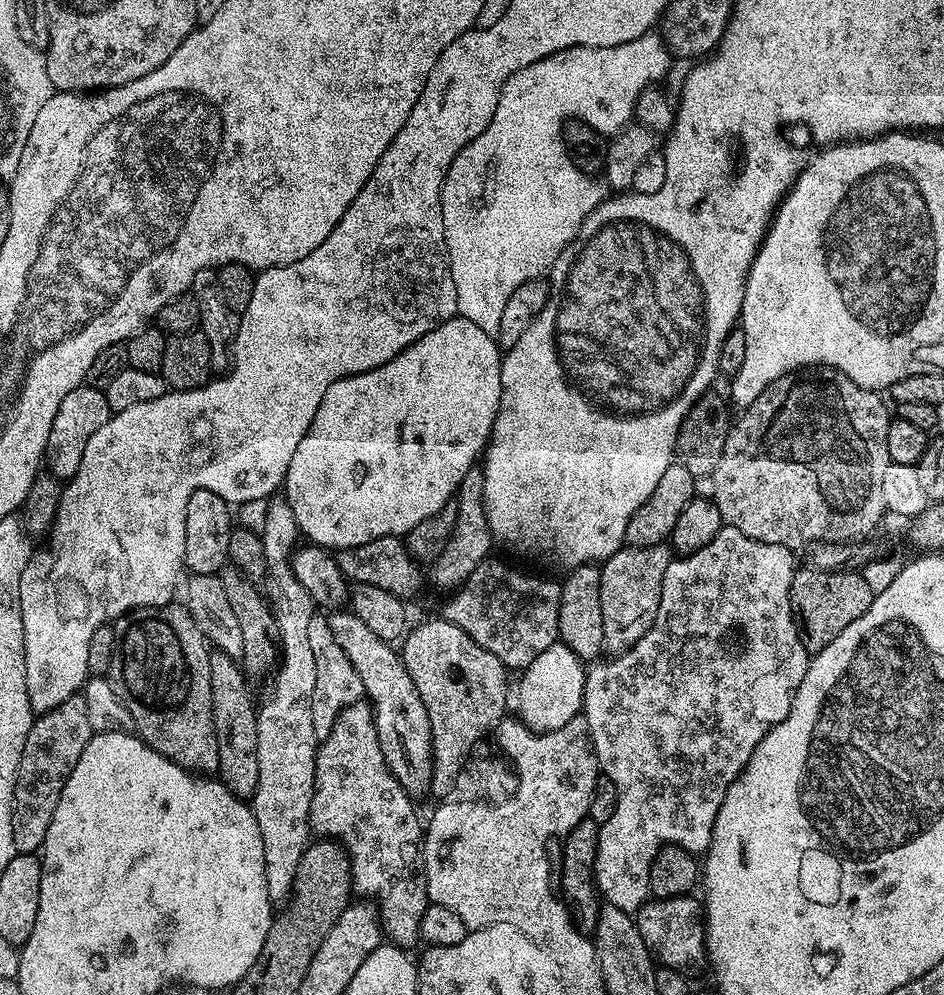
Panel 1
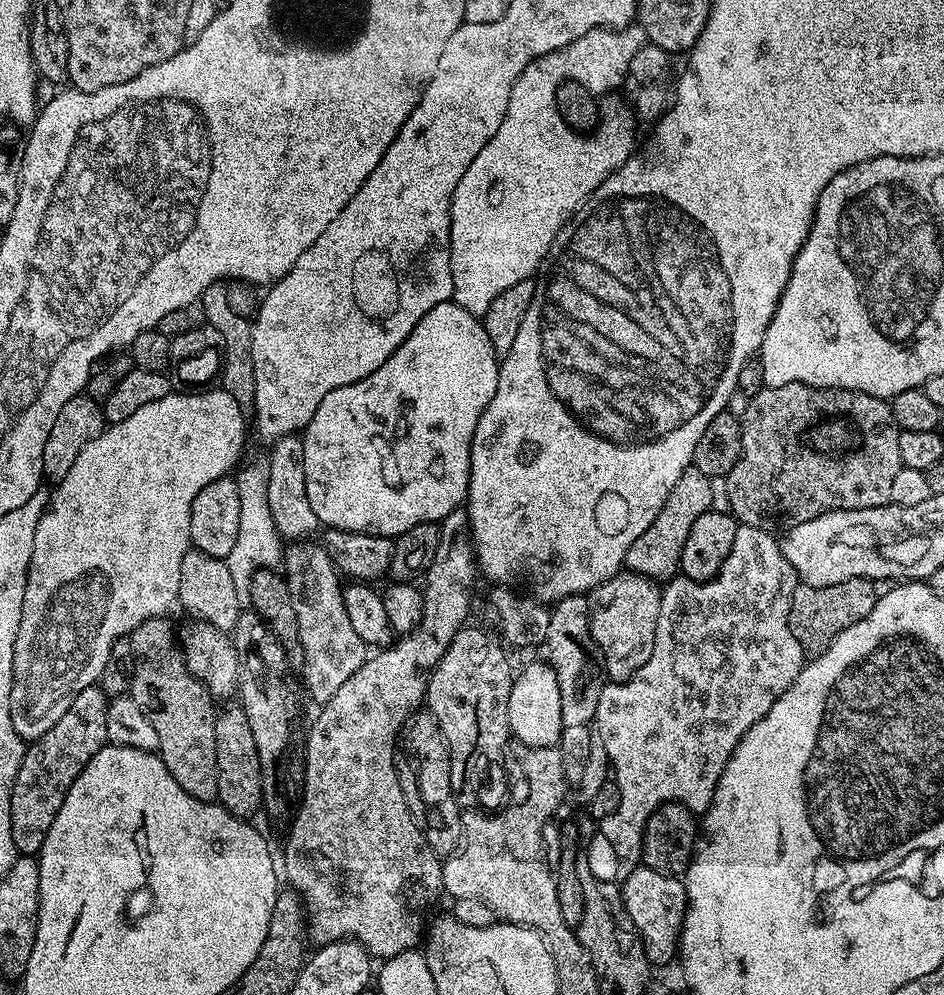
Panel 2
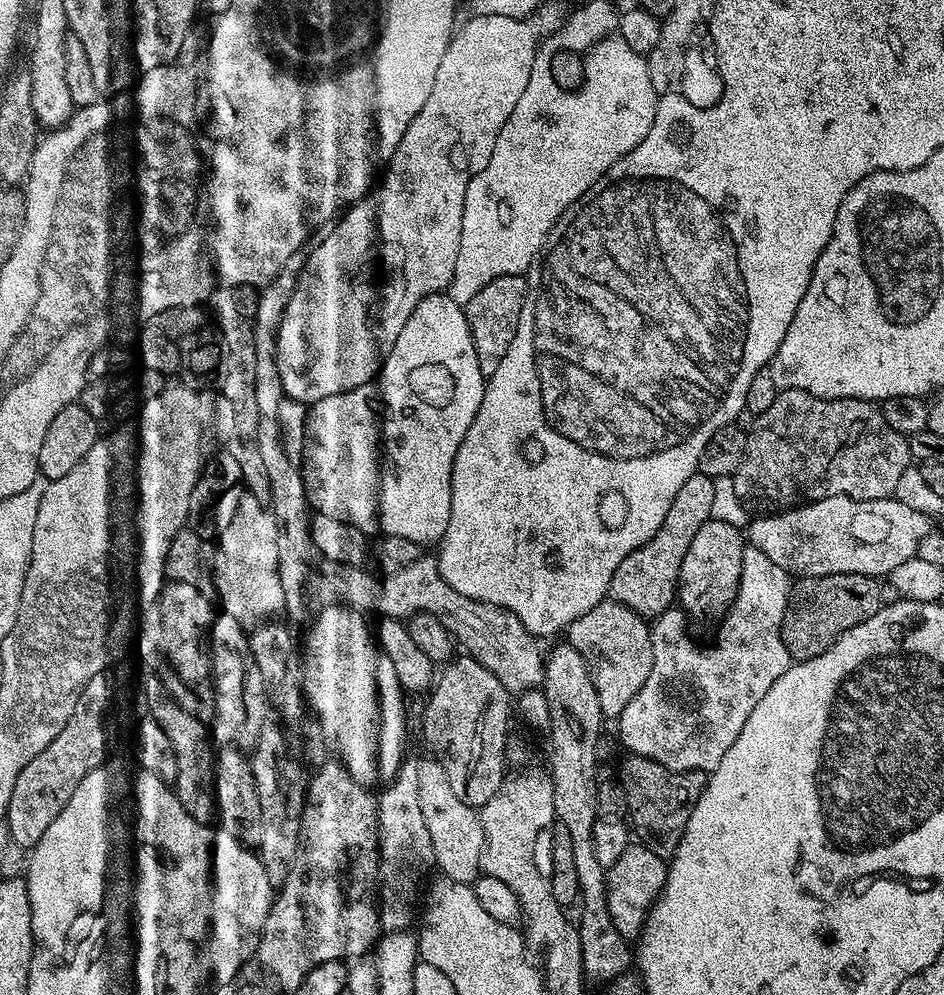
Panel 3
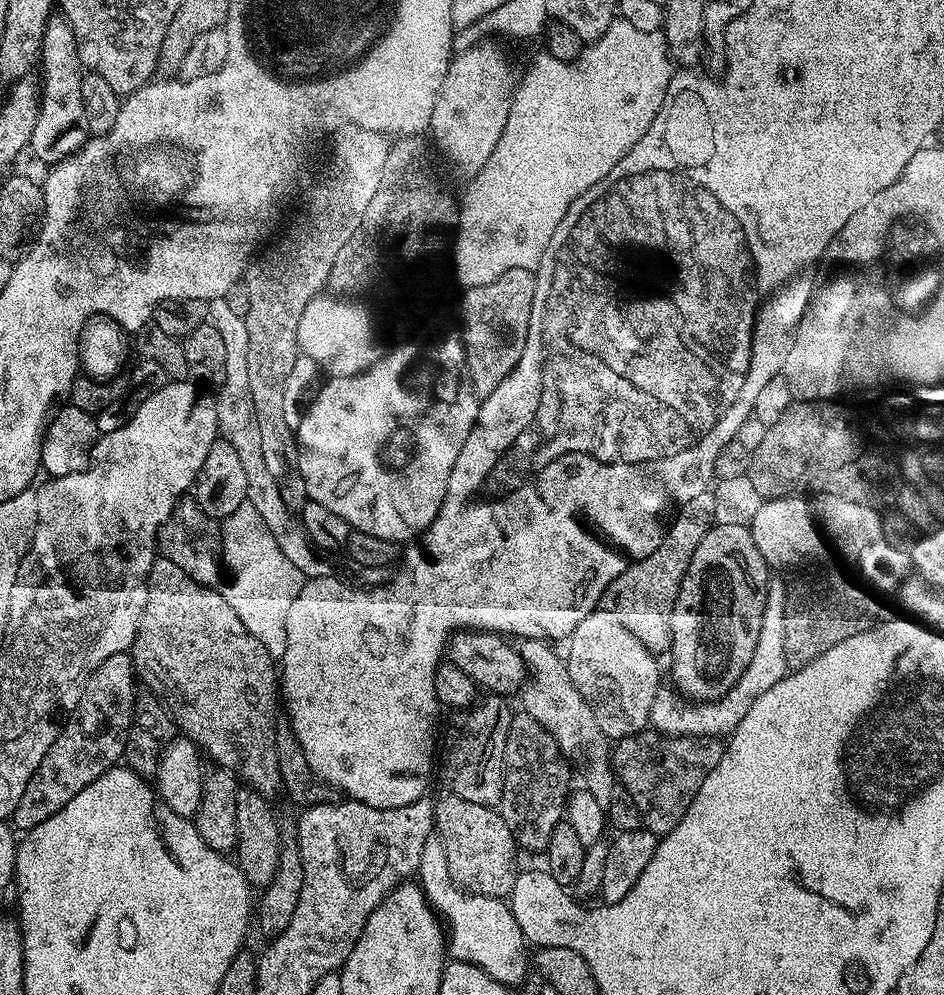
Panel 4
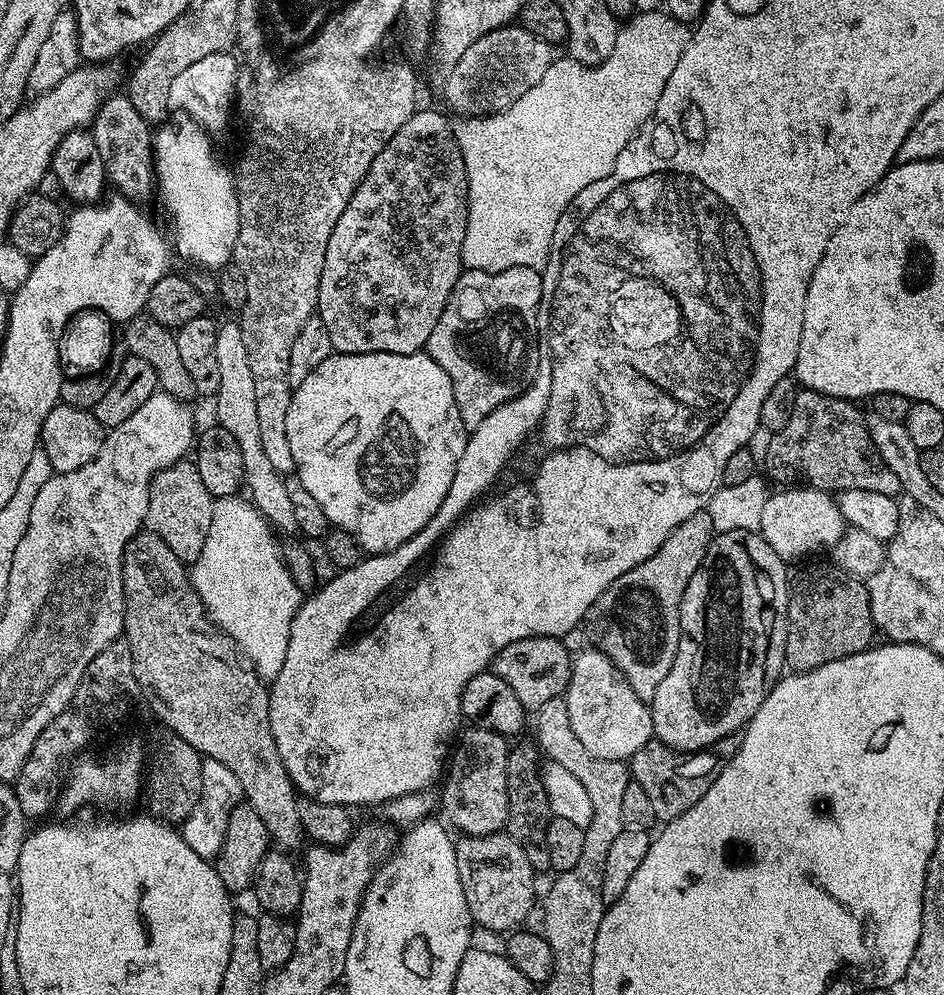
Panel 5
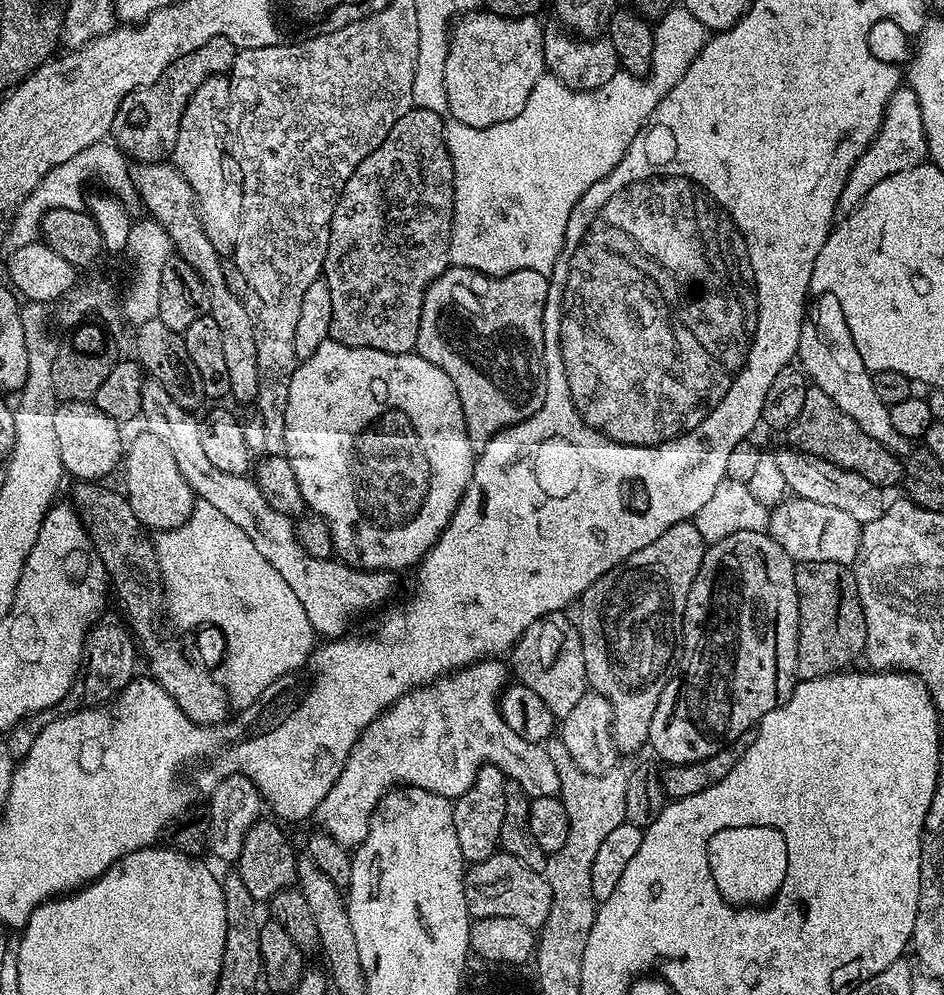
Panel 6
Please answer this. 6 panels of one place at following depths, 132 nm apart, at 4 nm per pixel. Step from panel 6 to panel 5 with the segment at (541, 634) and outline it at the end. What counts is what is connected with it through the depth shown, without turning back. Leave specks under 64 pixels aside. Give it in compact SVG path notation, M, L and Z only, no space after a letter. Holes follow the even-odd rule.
M555 636L522 638L522 642L510 642L493 658L490 670L514 690L518 702L525 710L539 710L546 702L563 697L568 690L568 679L572 673L573 657L564 649L565 641Z

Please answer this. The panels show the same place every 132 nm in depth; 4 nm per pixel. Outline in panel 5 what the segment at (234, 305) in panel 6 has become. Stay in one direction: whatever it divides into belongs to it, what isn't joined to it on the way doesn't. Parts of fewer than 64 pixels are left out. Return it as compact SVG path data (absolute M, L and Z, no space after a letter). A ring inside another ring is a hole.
M113 94L104 101L104 105L91 122L90 133L98 146L111 187L116 187L113 189L117 193L127 196L133 202L144 202L140 200L146 199L154 192L154 132L148 121L142 118L142 114L134 110L134 102L130 102L127 94Z

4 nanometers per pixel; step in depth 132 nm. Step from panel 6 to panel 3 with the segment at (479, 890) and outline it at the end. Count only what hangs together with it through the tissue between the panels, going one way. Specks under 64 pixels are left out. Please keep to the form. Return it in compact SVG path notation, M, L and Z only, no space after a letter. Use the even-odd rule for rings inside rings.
M435 758L420 760L418 770L418 806L422 806L422 818L426 818L426 830L430 830L430 842L434 846L435 867L441 868L443 875L454 882L472 884L481 875L484 858L484 831L480 821L480 813L471 808L458 794L454 794L454 786L450 786L450 778L446 778L446 770Z

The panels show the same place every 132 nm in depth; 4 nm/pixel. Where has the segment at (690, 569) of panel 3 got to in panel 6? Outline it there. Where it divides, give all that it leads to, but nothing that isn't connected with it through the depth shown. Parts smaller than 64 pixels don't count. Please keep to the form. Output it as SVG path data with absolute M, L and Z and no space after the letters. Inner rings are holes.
M740 530L738 533L730 534L729 537L707 545L702 558L702 566L698 570L698 578L694 578L694 586L690 586L690 594L686 598L682 655L678 660L680 681L676 681L676 678L669 679L668 684L664 687L662 698L658 698L658 710L654 710L654 722L650 722L648 744L665 760L663 762L665 765L693 764L718 754L718 750L734 743L743 732L753 731L763 716L770 714L775 708L779 708L785 700L792 697L792 690L798 683L796 655L798 654L798 634L800 633L800 607L796 597L795 573L796 564L788 557L786 550L782 550L782 546L778 546L776 539L768 535L767 531Z

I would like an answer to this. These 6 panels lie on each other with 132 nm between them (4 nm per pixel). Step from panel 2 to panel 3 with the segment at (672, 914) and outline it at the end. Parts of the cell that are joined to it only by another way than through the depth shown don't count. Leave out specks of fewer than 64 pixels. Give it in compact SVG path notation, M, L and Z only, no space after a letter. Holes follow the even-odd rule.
M639 842L629 843L628 849L614 862L614 866L606 869L606 906L610 914L610 922L614 922L614 930L622 934L625 940L632 942L639 937L652 903L660 897L664 883L668 877L668 864L665 857L654 854L654 850Z

